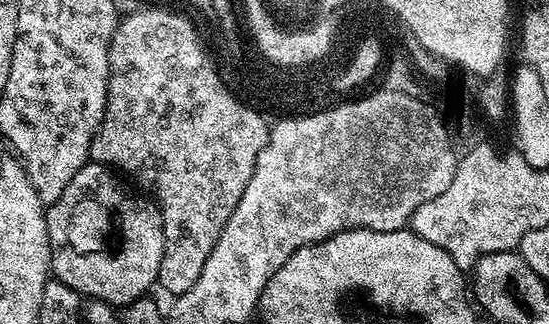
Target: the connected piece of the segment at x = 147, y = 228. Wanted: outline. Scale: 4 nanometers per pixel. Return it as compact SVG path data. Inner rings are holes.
M88 161L45 213L53 277L69 284L84 299L125 308L158 283L163 217L150 197L126 190L114 176L108 167Z

